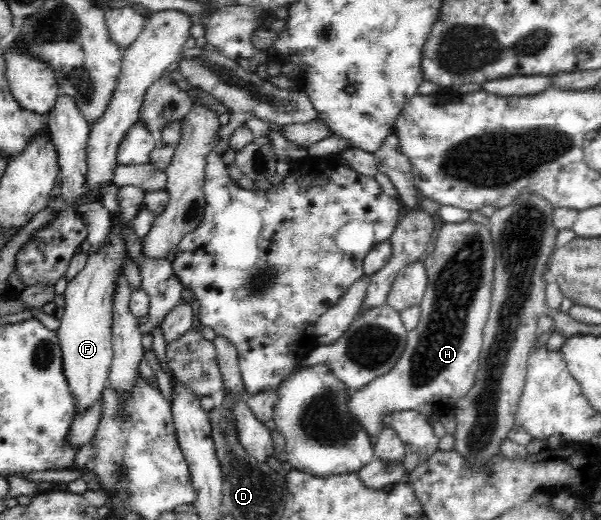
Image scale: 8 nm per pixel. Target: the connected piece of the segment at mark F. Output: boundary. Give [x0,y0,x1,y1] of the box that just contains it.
[57,226,127,416]

